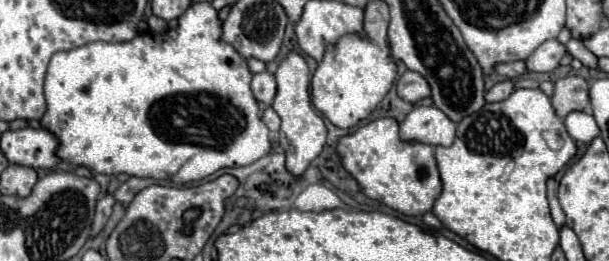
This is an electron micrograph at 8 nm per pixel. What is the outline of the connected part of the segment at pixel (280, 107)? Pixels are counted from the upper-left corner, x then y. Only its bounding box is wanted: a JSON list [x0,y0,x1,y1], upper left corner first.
[271,51,327,175]

